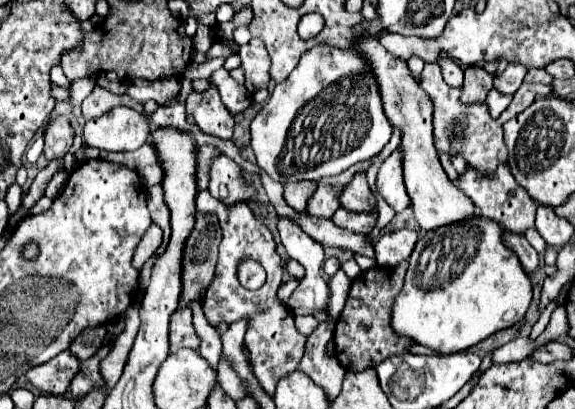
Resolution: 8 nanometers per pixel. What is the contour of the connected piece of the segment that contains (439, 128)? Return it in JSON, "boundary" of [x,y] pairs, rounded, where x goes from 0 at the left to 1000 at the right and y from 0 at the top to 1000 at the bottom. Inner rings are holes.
{"boundary":[[[739,154],[739,169],[732,178],[732,208],[739,218],[739,227],[746,227],[746,237],[753,242],[757,257],[757,276],[753,276],[753,325],[757,325],[757,359],[767,374],[777,379],[802,379],[812,403],[819,403],[823,413],[830,413],[840,428],[854,428],[861,423],[864,403],[882,394],[882,359],[875,350],[875,301],[885,296],[889,286],[896,286],[899,276],[913,271],[930,237],[950,237],[958,232],[962,215],[958,208],[946,208],[941,203],[910,203],[896,237],[892,252],[864,286],[857,291],[850,281],[847,252],[819,252],[809,257],[802,247],[802,222],[805,213],[784,213],[770,198],[767,188],[767,169],[760,154]]]}

